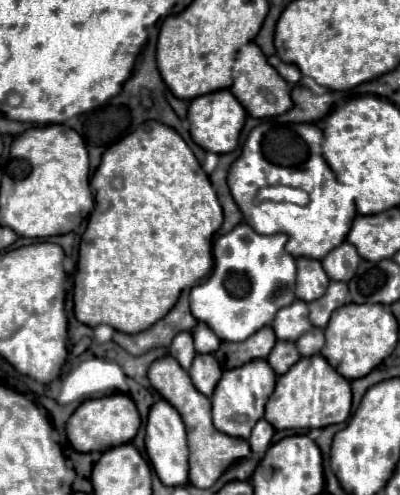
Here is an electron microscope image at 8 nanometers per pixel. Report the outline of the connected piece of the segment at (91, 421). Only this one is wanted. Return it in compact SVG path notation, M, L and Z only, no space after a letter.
M117 393L101 399L83 401L67 421L67 437L69 443L75 447L75 451L79 453L93 453L93 451L103 453L115 445L131 443L133 437L137 435L139 425L141 425L141 417L133 399L123 393Z

